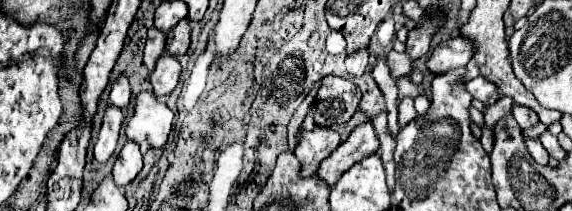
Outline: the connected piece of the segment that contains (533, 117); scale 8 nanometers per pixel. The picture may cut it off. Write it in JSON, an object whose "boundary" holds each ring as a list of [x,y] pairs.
{"boundary":[[[514,105],[512,115],[514,115],[516,123],[518,123],[522,129],[534,127],[534,125],[538,123],[538,115],[536,115],[536,111],[530,109],[530,107],[524,107],[524,105]]]}

